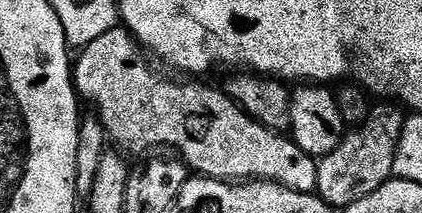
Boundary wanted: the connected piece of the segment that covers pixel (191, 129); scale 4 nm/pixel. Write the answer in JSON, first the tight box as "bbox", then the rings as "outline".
{"bbox":[75,25,319,194],"outline":[[[118,25],[110,32],[104,33],[80,48],[75,59],[75,86],[78,96],[89,103],[94,103],[96,114],[101,116],[105,134],[118,143],[125,153],[134,151],[144,156],[153,153],[156,147],[170,147],[190,172],[207,179],[224,179],[226,181],[268,181],[279,183],[299,193],[314,194],[319,181],[318,160],[303,153],[299,145],[288,134],[273,131],[255,121],[240,105],[225,94],[224,90],[208,87],[205,81],[185,81],[164,79],[159,72],[153,71],[151,64],[145,60],[146,52],[141,43],[134,38],[124,26]]]}

